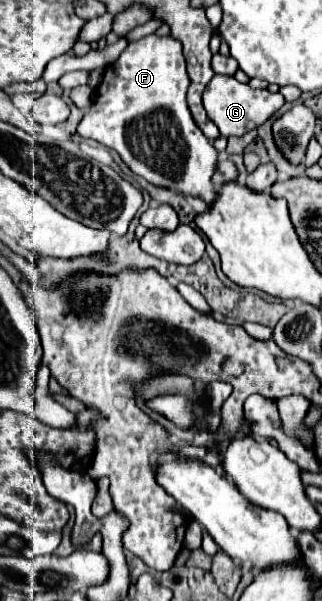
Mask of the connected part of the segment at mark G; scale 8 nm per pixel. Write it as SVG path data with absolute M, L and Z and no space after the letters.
M215 75L203 91L203 105L209 119L219 127L223 137L241 137L251 129L263 125L275 111L285 103L281 93L271 93L269 89L251 89L247 83L239 83L229 75Z

